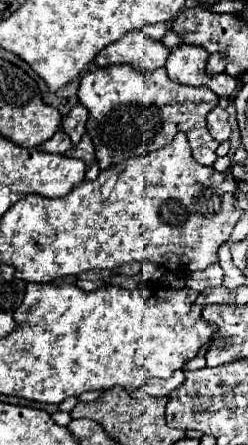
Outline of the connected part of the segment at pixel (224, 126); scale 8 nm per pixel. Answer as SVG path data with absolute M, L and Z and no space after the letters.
M216 106L216 108L208 114L206 122L208 122L208 130L210 130L212 138L216 138L216 140L220 140L220 142L228 140L228 136L230 136L230 124L228 124L228 114L226 114L224 108Z

